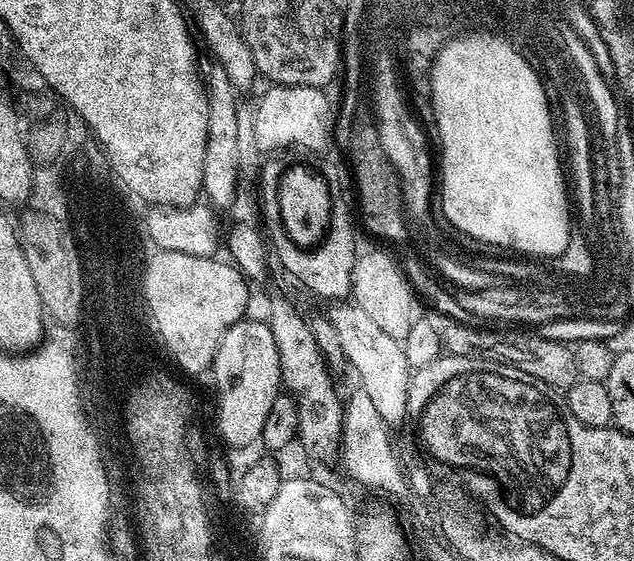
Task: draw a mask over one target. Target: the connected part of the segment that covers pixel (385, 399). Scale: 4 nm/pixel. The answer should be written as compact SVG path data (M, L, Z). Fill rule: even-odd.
M337 303L332 306L329 317L333 320L333 329L337 332L337 341L341 344L341 353L353 364L357 377L361 380L360 388L371 395L379 415L383 415L390 427L397 427L410 416L407 407L411 366L405 358L402 342L396 341L387 331L382 331L356 303Z

